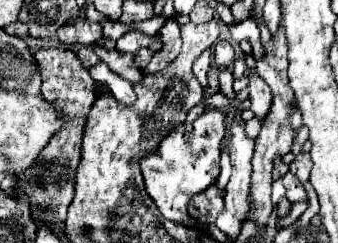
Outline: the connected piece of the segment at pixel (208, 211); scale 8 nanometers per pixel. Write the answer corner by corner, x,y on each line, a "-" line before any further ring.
212,184
204,192
190,198
188,214
202,224
214,224
216,216
222,212
222,202
224,202
224,190
218,190
216,184

